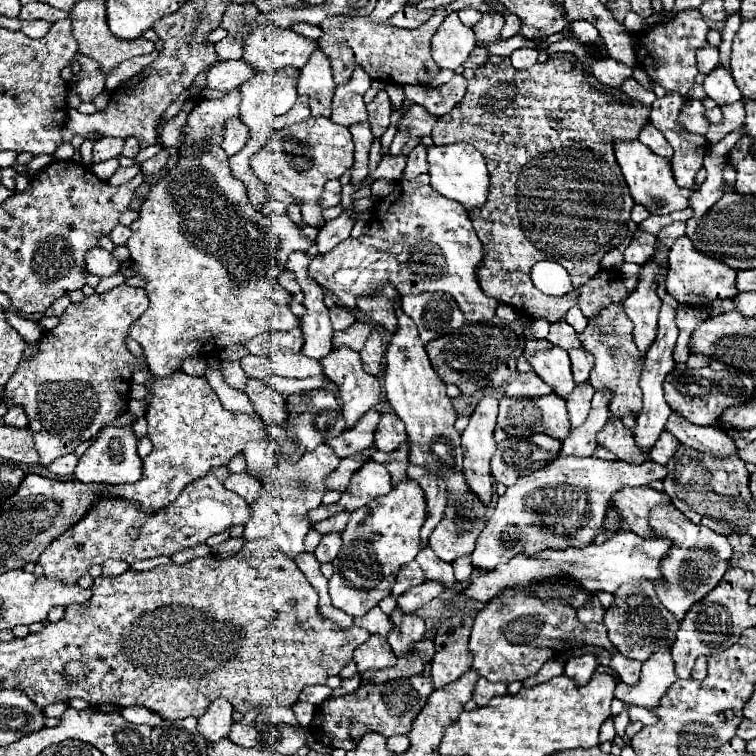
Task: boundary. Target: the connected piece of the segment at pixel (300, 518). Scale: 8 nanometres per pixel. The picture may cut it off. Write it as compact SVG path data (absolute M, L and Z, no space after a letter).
M269 426L267 436L261 442L249 442L243 450L243 456L247 462L247 472L253 472L263 482L263 498L255 502L253 518L247 522L243 538L247 542L267 538L275 542L289 558L295 558L305 550L303 538L311 528L311 524L307 522L307 512L321 504L323 494L327 492L327 488L323 488L323 480L339 466L339 458L335 458L333 450L327 444L319 444L313 450L313 462L291 464L281 456L279 442L273 440Z

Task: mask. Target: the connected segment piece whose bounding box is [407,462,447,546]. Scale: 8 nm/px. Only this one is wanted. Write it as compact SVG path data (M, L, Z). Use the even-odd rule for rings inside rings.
M411 462L407 466L407 476L419 482L419 486L427 498L429 516L427 516L425 526L421 528L421 546L427 546L429 534L443 518L443 510L447 506L447 486L445 486L443 478L435 478L435 474L429 474L429 470L423 470L423 466L415 466Z

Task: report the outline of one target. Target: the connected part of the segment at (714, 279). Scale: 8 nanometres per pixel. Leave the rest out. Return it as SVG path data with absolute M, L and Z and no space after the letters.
M681 236L671 252L669 252L669 274L667 274L667 292L679 302L679 304L689 304L689 306L699 306L707 308L715 300L723 298L735 298L739 292L735 290L735 270L725 266L723 262L697 252L691 246L691 240L687 236Z

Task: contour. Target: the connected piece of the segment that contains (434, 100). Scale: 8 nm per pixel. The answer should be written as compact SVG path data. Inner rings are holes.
M457 74L451 78L451 82L447 82L441 88L429 90L425 86L403 86L403 92L407 100L423 106L429 114L443 116L459 104L459 100L465 94L465 88L467 88L467 80Z

